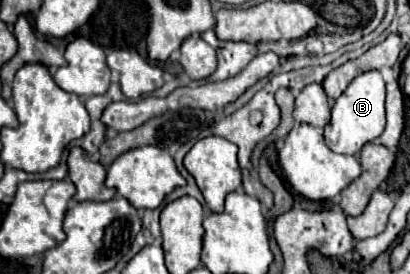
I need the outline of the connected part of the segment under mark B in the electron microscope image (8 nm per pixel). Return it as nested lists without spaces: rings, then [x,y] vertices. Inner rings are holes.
[[[379,71],[357,75],[331,109],[331,121],[325,125],[325,143],[335,153],[357,155],[363,145],[375,141],[385,129],[385,81]]]

